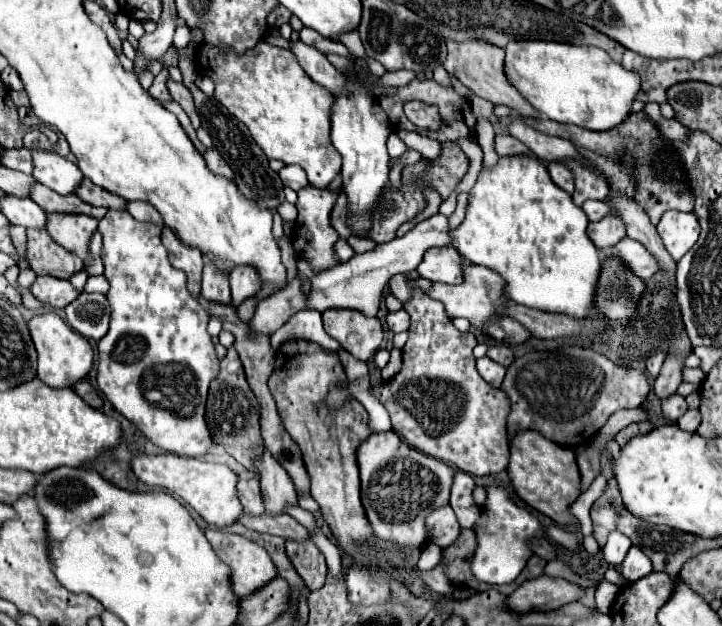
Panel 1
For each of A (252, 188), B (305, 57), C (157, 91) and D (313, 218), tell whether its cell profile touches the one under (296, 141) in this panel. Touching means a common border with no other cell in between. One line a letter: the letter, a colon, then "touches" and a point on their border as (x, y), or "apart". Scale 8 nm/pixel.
A: touches (245, 125)
B: touches (308, 74)
C: apart
D: touches (318, 187)

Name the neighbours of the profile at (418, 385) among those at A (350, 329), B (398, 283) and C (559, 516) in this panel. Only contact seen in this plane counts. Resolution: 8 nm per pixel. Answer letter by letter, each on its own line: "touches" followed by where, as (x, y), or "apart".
A: apart
B: touches (409, 296)
C: touches (509, 456)

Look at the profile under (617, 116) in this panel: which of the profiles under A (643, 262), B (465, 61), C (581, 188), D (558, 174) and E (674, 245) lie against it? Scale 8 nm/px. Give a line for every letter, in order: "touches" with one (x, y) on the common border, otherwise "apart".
A: apart
B: touches (516, 87)
C: apart
D: apart
E: apart

